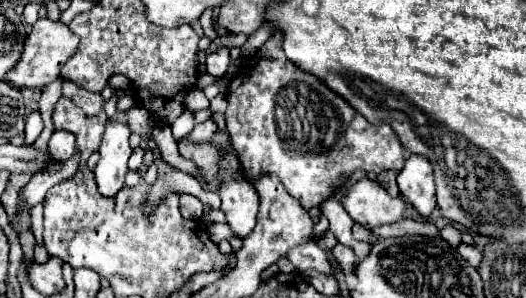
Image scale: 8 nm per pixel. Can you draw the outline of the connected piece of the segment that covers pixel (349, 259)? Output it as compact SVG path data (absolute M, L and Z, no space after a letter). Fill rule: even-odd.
M338 243L338 245L332 249L332 255L334 255L334 259L338 261L340 269L342 269L346 275L352 275L352 265L354 265L354 259L356 259L354 251L352 251L350 247Z

